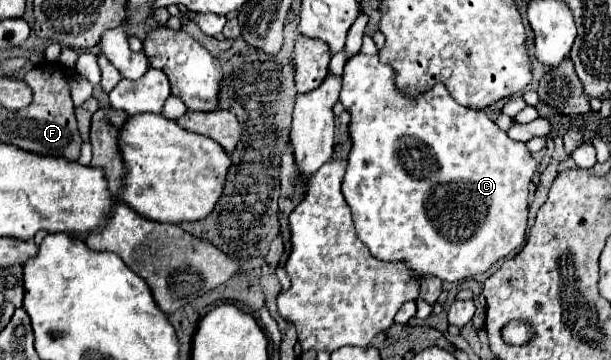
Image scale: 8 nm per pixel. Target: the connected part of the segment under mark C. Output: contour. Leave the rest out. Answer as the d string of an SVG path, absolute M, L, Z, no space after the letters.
M356 54L346 62L344 76L342 76L340 102L352 114L352 120L350 120L352 150L348 156L346 176L342 180L342 194L352 210L356 234L368 246L372 256L376 256L378 260L406 260L420 276L438 276L440 280L446 280L446 282L462 282L470 276L486 272L498 258L508 256L512 250L516 250L524 242L526 228L528 228L528 190L530 190L532 174L536 170L536 160L532 158L524 142L512 140L504 130L500 130L494 124L494 120L490 120L490 116L484 110L472 110L472 108L460 106L448 94L444 84L436 84L432 90L428 90L426 94L418 96L412 102L394 88L394 70L386 64L380 64L378 56L366 56L366 54Z

